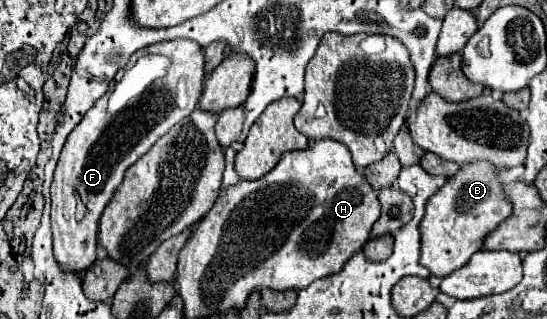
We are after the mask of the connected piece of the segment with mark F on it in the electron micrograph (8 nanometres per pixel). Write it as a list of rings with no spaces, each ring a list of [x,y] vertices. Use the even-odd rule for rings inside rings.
[[[177,38],[177,40],[169,40],[169,42],[161,42],[161,44],[153,44],[153,46],[147,46],[139,52],[135,52],[129,60],[127,66],[133,66],[137,62],[139,56],[149,56],[149,54],[159,54],[159,56],[167,56],[173,64],[167,72],[167,76],[155,80],[147,90],[145,94],[139,98],[137,104],[133,106],[127,106],[123,108],[121,112],[117,114],[109,114],[107,110],[107,100],[109,100],[109,94],[113,90],[113,84],[109,88],[109,92],[101,98],[101,102],[97,102],[85,116],[83,120],[77,124],[77,128],[69,134],[65,146],[63,146],[63,152],[61,152],[61,158],[57,162],[57,168],[55,168],[55,178],[53,178],[53,184],[51,184],[51,226],[53,226],[53,252],[55,252],[55,258],[57,262],[61,264],[63,270],[69,270],[69,272],[85,272],[87,268],[93,266],[95,262],[95,248],[97,248],[97,228],[99,228],[99,218],[107,206],[107,202],[111,200],[113,192],[117,190],[117,186],[121,184],[123,180],[123,174],[125,170],[135,164],[163,134],[167,134],[177,122],[181,122],[183,118],[187,118],[199,98],[201,98],[201,92],[203,92],[203,86],[205,86],[205,56],[203,56],[203,48],[197,46],[197,42],[193,40],[187,40],[187,38]],[[75,194],[79,194],[81,202],[85,204],[87,208],[87,214],[83,220],[77,220],[75,218],[75,206],[77,206],[77,200],[75,200]]]

